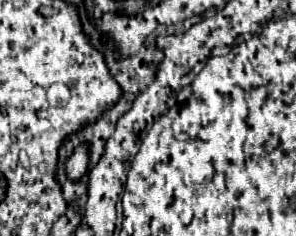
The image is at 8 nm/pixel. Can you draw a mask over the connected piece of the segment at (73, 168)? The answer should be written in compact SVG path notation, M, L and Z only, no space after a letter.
M79 146L75 148L73 156L67 160L67 176L71 180L81 178L87 172L87 164L89 164L89 156L87 156L87 146Z

